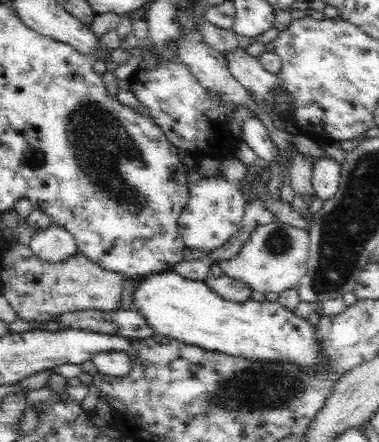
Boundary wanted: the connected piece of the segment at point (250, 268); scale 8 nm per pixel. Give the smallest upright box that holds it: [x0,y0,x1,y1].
[218,219,309,297]

